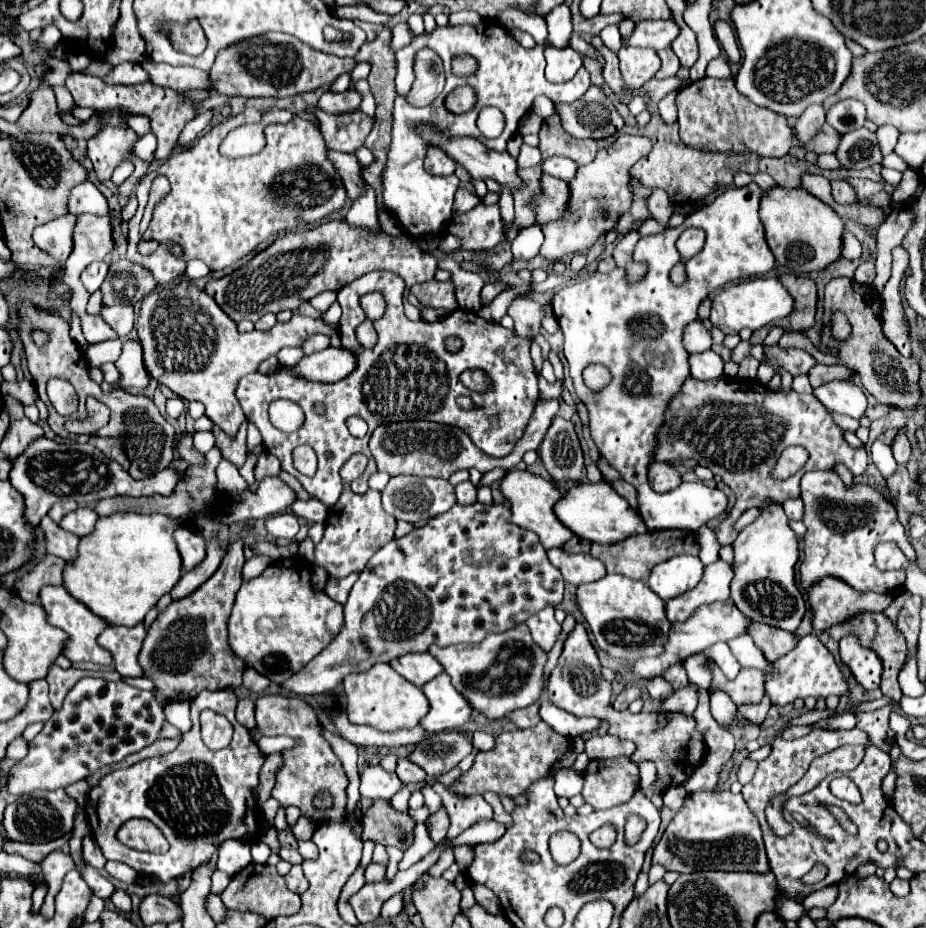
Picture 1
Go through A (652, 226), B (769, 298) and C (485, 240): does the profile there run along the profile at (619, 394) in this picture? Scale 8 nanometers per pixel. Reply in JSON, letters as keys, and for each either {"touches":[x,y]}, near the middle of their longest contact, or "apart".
{"A":{"touches":[654,234]},"B":{"touches":[738,281]},"C":"apart"}

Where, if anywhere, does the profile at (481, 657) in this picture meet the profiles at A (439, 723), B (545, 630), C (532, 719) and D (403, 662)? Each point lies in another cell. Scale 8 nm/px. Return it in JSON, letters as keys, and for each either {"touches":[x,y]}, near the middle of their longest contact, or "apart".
{"A":{"touches":[458,691]},"B":{"touches":[533,638]},"C":{"touches":[522,708]},"D":{"touches":[436,660]}}

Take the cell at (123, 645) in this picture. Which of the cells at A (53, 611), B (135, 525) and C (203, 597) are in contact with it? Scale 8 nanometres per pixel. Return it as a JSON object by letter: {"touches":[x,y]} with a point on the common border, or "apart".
{"A":{"touches":[103,648]},"B":{"touches":[125,626]},"C":{"touches":[138,655]}}

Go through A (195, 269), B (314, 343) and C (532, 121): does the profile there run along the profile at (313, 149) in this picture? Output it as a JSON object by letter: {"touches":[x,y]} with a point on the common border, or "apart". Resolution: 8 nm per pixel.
{"A":{"touches":[195,258]},"B":"apart","C":"apart"}

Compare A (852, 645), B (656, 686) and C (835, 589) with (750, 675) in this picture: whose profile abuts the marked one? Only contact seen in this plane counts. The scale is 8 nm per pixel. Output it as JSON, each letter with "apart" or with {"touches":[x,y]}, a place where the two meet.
{"A":"apart","B":"apart","C":"apart"}

